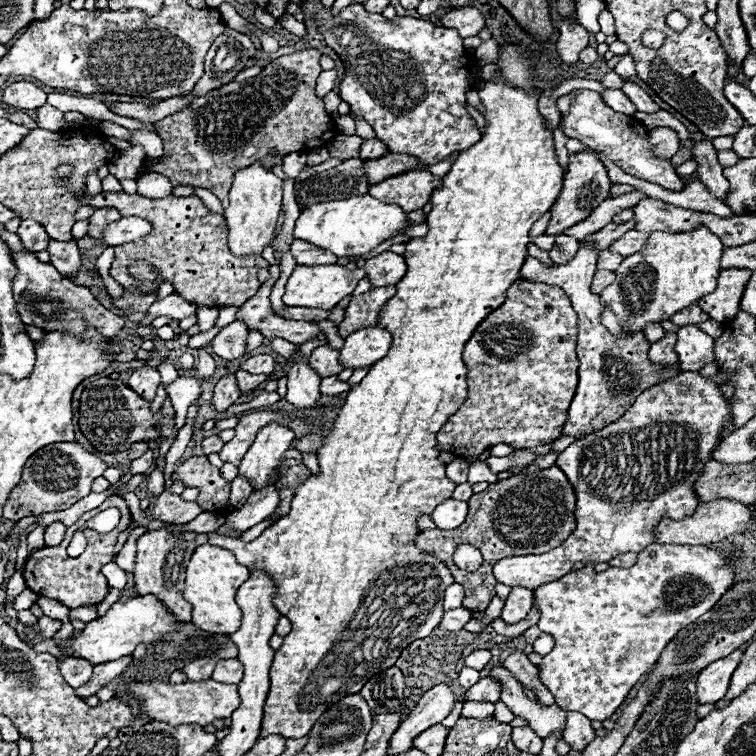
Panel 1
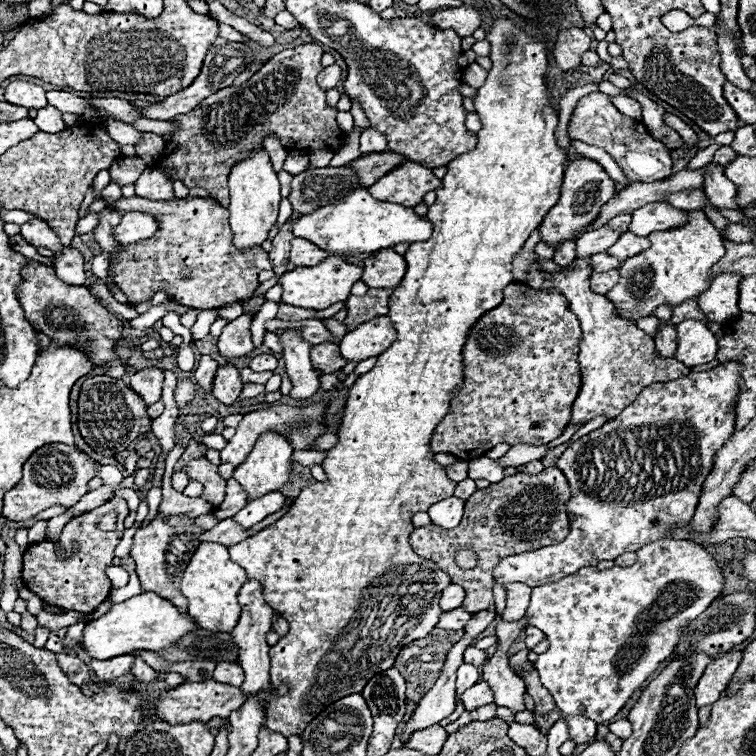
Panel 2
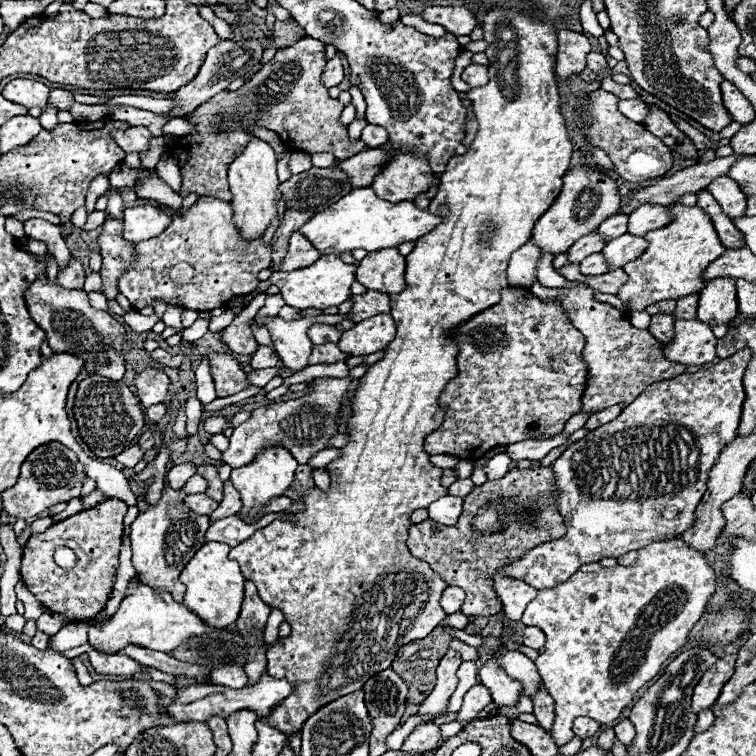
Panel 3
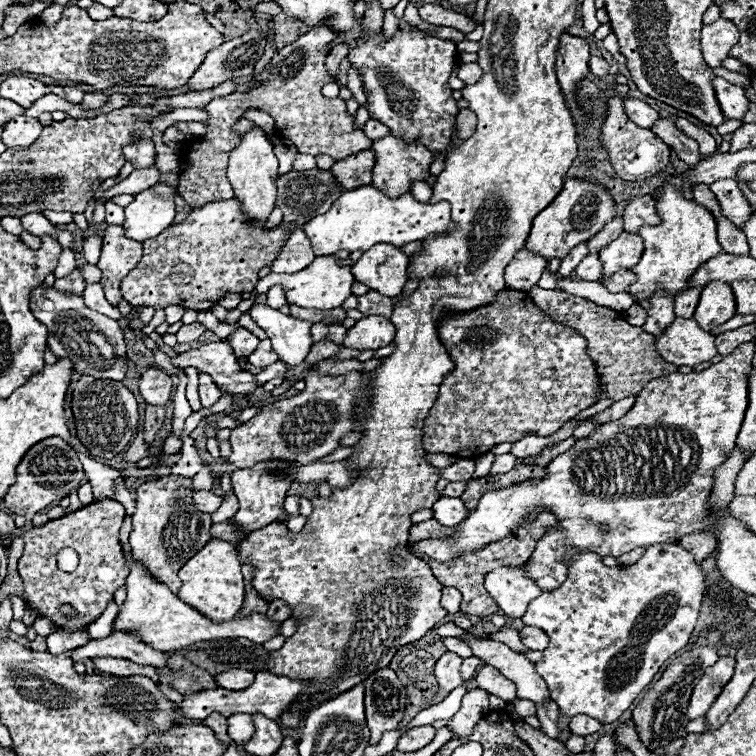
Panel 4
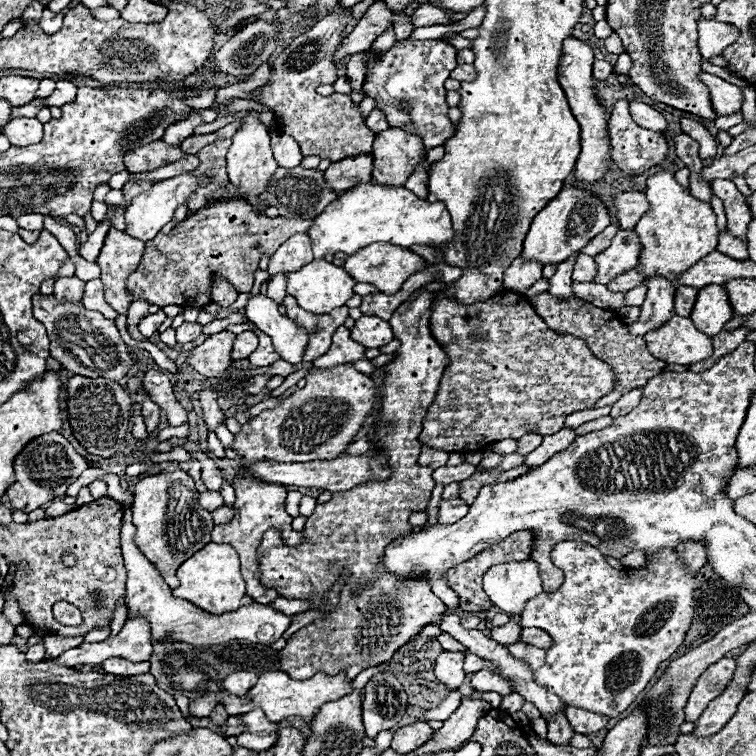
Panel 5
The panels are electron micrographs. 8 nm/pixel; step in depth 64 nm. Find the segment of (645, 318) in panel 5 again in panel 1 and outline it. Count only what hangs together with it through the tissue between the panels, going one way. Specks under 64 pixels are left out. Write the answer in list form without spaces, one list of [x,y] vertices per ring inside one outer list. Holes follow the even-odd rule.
[[[664,334],[662,340],[654,342],[650,346],[650,352],[648,352],[650,362],[656,364],[656,366],[666,366],[666,368],[670,368],[672,364],[676,366],[678,364],[678,356],[674,352],[674,342],[676,342],[674,334]]]

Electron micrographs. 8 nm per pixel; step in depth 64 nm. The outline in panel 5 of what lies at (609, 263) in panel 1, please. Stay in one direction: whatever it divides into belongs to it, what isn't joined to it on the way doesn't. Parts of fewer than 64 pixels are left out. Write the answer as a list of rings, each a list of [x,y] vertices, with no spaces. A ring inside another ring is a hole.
[[[580,254],[572,272],[572,280],[576,282],[594,282],[596,278],[596,262],[592,256]]]

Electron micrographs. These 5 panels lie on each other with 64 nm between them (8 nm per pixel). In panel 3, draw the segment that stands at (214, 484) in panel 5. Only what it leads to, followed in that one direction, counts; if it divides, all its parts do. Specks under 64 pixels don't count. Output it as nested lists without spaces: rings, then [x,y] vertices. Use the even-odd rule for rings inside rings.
[[[192,476],[182,490],[184,490],[186,494],[200,494],[200,492],[206,490],[206,486],[208,486],[208,482],[206,482],[202,476]]]

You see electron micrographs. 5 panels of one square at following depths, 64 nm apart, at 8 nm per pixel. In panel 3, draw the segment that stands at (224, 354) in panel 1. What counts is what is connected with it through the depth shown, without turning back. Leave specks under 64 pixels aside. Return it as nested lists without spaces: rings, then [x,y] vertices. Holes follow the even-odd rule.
[[[258,294],[254,300],[250,300],[248,306],[244,306],[244,310],[232,320],[232,324],[228,328],[224,328],[222,342],[228,348],[228,352],[240,352],[240,354],[256,352],[258,342],[252,336],[250,322],[254,320],[254,316],[260,310],[260,306],[264,304],[264,300],[266,300],[266,294]]]

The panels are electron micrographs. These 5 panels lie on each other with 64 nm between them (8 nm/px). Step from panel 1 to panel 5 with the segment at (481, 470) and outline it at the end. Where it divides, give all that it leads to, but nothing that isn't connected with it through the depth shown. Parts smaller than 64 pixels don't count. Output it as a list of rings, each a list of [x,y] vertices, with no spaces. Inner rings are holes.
[[[506,454],[506,456],[502,456],[502,462],[498,464],[498,468],[500,470],[508,470],[508,468],[516,468],[520,464],[524,464],[524,456],[522,454]]]

